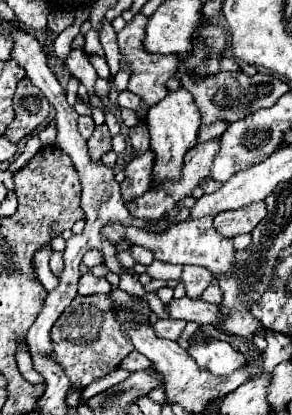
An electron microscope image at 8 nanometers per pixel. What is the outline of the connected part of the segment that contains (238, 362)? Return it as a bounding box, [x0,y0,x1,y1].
[188,340,248,376]

